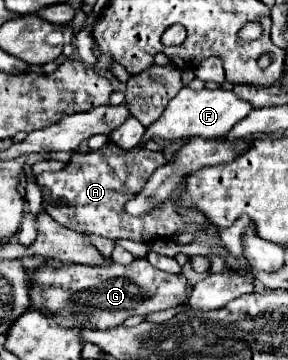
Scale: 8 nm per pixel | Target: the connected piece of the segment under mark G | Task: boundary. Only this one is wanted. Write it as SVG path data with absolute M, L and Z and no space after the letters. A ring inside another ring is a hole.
M134 259L130 265L112 263L98 267L64 265L54 269L52 265L42 265L34 271L30 297L32 307L42 309L42 313L62 327L110 329L122 325L130 315L148 315L180 305L186 297L186 279L182 275L160 271L146 259ZM58 281L66 281L66 287L54 285Z

